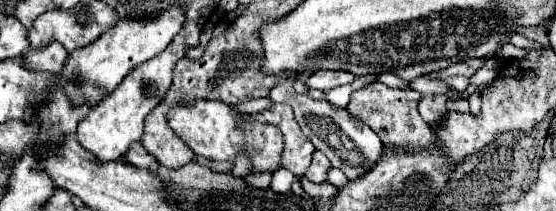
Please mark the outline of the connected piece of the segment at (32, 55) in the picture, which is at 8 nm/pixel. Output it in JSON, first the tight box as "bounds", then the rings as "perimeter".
{"bounds":[22,42,68,72],"perimeter":[[[50,42],[48,46],[34,50],[30,48],[22,60],[24,66],[28,66],[30,70],[46,70],[46,72],[60,72],[60,66],[64,64],[64,58],[68,58],[68,52],[64,50],[64,46],[60,46],[60,42]]]}

